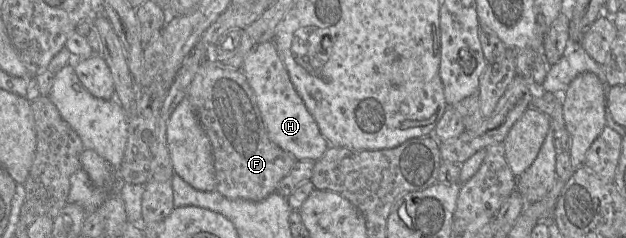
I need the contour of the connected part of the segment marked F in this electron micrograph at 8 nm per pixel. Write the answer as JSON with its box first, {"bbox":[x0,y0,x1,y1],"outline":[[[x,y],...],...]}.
{"bbox":[187,59,298,202],"outline":[[[209,59],[204,60],[190,84],[187,98],[212,146],[217,182],[216,191],[229,199],[254,202],[261,201],[276,192],[281,180],[291,171],[298,160],[269,138],[255,93],[242,70],[221,68]]]}

